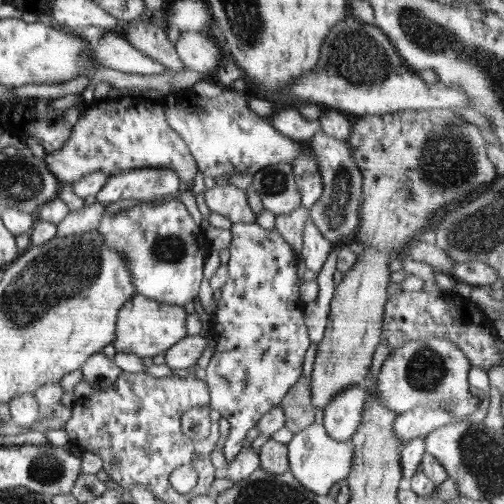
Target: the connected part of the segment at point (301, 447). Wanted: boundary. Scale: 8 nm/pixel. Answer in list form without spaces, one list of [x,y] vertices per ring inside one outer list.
[[[318,416],[314,422],[302,432],[297,432],[287,444],[289,470],[310,492],[326,496],[336,482],[346,481],[353,466],[354,445],[350,440],[338,442],[327,435],[322,428],[322,418]]]

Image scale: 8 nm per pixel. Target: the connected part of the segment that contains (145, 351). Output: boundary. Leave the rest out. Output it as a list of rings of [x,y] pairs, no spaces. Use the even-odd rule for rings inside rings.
[[[134,294],[118,311],[113,346],[118,353],[134,354],[138,358],[165,355],[166,350],[187,334],[184,306],[155,301],[142,294]]]

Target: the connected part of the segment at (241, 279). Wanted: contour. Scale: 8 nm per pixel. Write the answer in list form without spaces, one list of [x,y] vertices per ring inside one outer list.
[[[236,220],[231,228],[229,246],[229,277],[224,283],[217,309],[212,314],[209,330],[216,341],[215,352],[206,367],[205,381],[211,396],[210,408],[217,410],[230,423],[230,432],[223,446],[226,463],[243,450],[245,436],[254,428],[261,416],[279,406],[286,393],[302,375],[302,365],[308,347],[312,343],[303,319],[305,303],[300,299],[300,278],[297,258],[293,248],[276,228],[264,230],[257,222],[244,223]]]

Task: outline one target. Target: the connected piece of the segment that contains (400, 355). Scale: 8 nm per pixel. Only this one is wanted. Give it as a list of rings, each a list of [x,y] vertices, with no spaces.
[[[447,338],[411,340],[386,358],[377,375],[375,392],[378,399],[383,400],[383,403],[398,415],[407,413],[416,405],[428,405],[430,409],[439,406],[449,410],[459,422],[465,416],[470,416],[482,401],[469,385],[467,378],[470,368],[466,355],[457,344]]]

